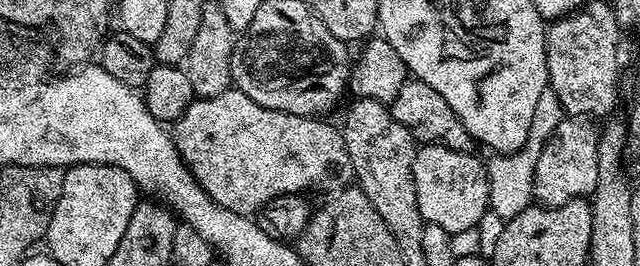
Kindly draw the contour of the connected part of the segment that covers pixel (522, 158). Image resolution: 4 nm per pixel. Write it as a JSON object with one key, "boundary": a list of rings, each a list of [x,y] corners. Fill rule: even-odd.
{"boundary":[[[545,92],[537,99],[537,108],[533,111],[533,123],[529,126],[529,139],[515,153],[492,156],[486,162],[487,182],[489,183],[489,209],[500,219],[516,217],[525,211],[533,201],[533,175],[537,167],[537,159],[548,139],[555,134],[557,127],[565,120],[565,114],[557,95]]]}

